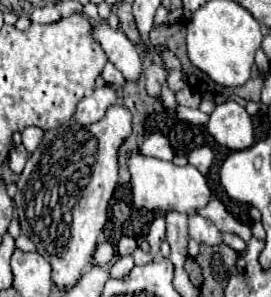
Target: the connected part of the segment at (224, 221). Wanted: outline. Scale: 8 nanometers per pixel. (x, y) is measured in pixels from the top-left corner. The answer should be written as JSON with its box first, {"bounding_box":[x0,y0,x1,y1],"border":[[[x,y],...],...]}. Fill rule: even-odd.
{"bounding_box":[196,198,252,240],"border":[[[210,198],[210,202],[208,202],[204,208],[196,210],[196,212],[198,212],[200,216],[212,220],[212,222],[222,230],[222,232],[238,234],[242,240],[250,240],[250,238],[252,238],[250,228],[244,226],[244,224],[240,224],[240,222],[236,222],[236,220],[226,212],[224,204],[222,204],[218,198]]]}

